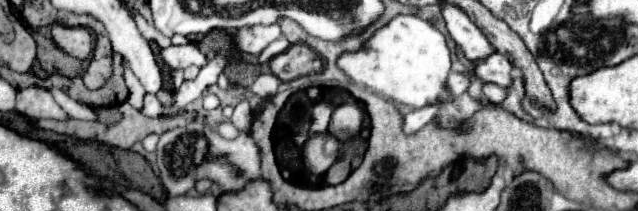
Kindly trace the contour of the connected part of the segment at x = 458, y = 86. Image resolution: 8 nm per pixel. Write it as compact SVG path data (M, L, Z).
M464 70L464 72L460 72L460 74L450 74L450 78L448 78L448 88L450 88L452 96L460 96L460 94L464 94L464 92L468 90L472 74L474 74L474 70Z

